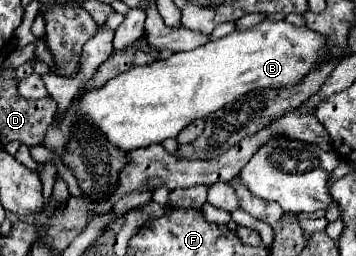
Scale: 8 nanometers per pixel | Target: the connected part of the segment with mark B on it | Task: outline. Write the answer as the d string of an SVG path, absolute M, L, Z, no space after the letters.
M262 21L252 29L232 31L198 49L174 53L146 67L132 67L110 79L102 89L84 93L72 101L64 123L58 129L48 129L42 145L62 151L72 133L72 121L78 117L86 117L92 125L100 127L108 141L122 151L162 143L164 139L176 137L176 133L196 119L236 101L240 95L256 89L298 85L312 69L328 59L332 59L332 49L324 35L308 27L294 27L286 21Z

